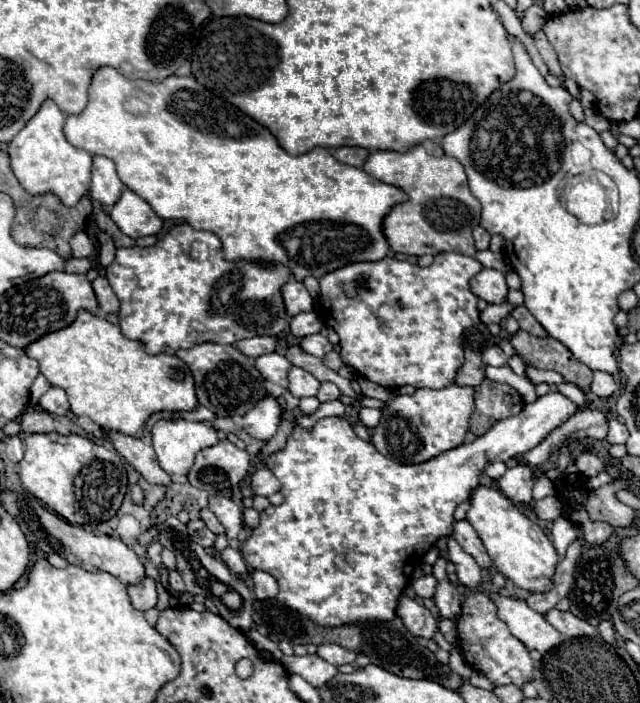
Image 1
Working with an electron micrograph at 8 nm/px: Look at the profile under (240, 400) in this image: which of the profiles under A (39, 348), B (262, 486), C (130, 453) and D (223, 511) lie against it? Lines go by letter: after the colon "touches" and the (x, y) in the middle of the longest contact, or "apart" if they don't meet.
A: touches (191, 375)
B: apart
C: apart
D: apart

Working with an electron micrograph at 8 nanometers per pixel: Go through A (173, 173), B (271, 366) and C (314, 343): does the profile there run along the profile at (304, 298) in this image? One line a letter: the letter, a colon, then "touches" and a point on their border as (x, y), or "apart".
A: touches (299, 278)
B: apart
C: apart

